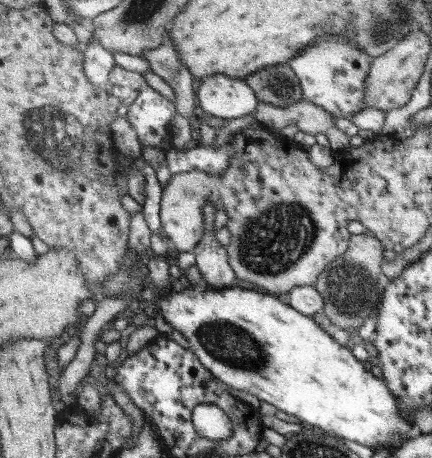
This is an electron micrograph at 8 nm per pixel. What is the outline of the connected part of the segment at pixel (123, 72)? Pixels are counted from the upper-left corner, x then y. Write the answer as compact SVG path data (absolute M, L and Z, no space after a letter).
M114 66L111 69L110 82L117 82L117 84L125 84L131 86L137 92L137 98L131 106L127 106L123 113L125 117L131 122L131 126L137 130L139 140L143 146L153 146L153 148L160 148L165 152L171 149L172 143L172 125L171 122L176 118L178 108L171 100L167 100L159 91L153 90L147 79L140 72L133 72L129 69L121 68L121 66Z

